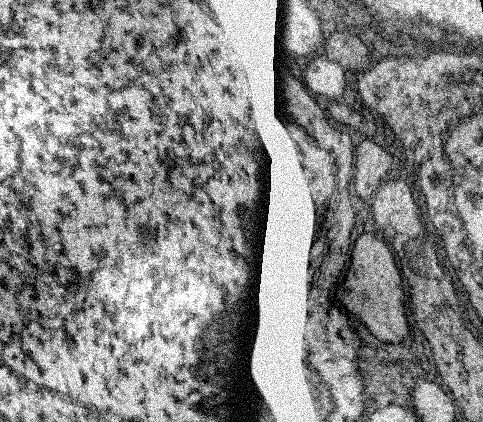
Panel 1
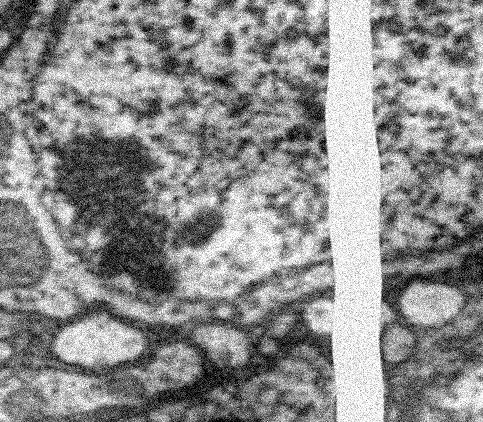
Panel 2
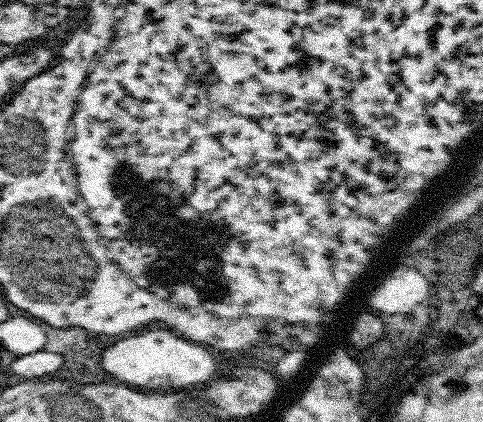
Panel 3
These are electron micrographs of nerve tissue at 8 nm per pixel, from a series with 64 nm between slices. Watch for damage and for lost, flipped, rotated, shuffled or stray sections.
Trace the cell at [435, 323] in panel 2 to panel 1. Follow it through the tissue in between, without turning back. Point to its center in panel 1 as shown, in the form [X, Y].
[294, 27]

